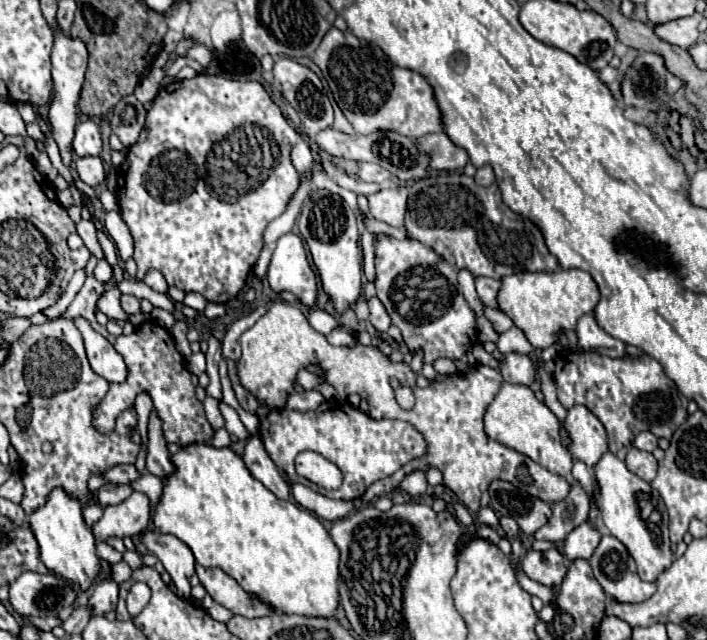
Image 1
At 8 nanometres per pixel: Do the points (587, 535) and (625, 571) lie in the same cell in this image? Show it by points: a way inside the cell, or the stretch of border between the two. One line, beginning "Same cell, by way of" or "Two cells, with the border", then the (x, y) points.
Two cells, with the border (589, 561), (589, 558), (591, 558), (593, 552), (597, 549), (597, 546), (601, 541), (603, 533)

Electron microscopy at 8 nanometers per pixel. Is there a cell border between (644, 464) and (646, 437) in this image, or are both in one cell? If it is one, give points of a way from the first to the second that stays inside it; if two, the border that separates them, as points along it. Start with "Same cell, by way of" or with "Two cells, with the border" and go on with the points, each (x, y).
Two cells, with the border (632, 446), (635, 446), (635, 448), (638, 448), (639, 450), (644, 450), (645, 452), (652, 453)

